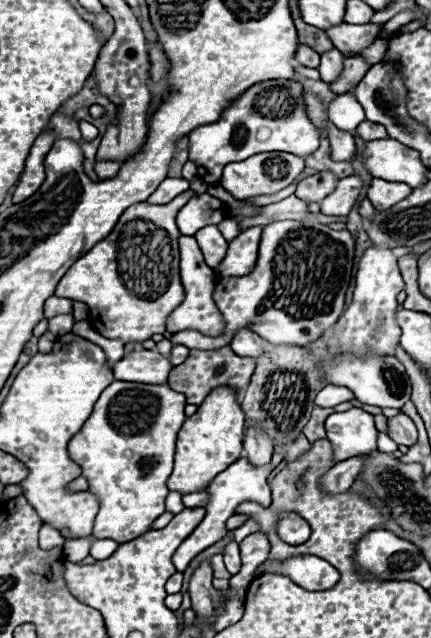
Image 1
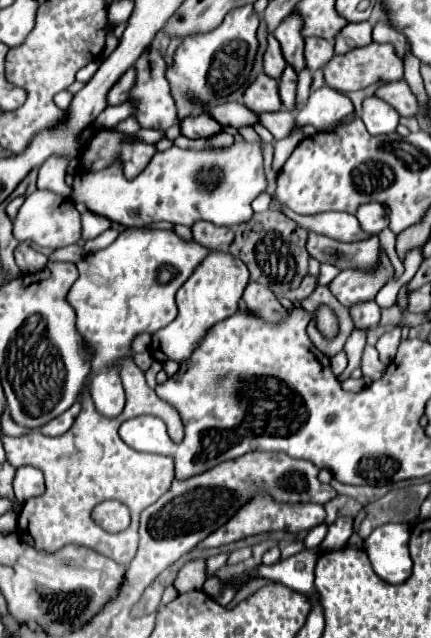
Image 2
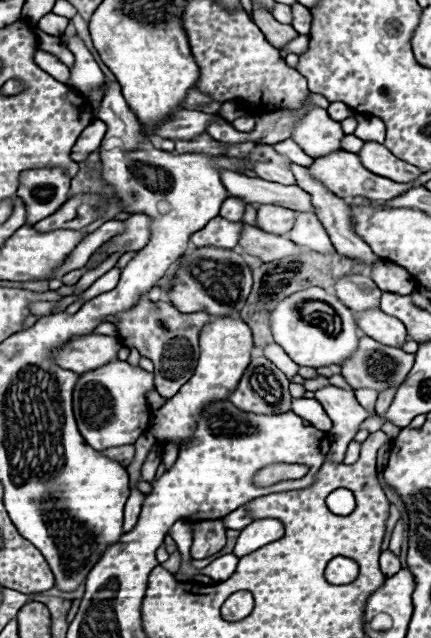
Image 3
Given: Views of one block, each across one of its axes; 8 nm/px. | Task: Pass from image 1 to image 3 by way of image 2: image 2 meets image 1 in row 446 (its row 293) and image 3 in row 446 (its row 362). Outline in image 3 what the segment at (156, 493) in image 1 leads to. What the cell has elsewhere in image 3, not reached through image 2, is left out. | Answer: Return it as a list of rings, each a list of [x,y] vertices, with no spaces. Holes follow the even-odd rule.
[[[120,360],[80,376],[74,386],[74,416],[84,440],[96,450],[134,444],[150,424],[146,392],[152,388],[154,382],[150,372],[132,368]]]

